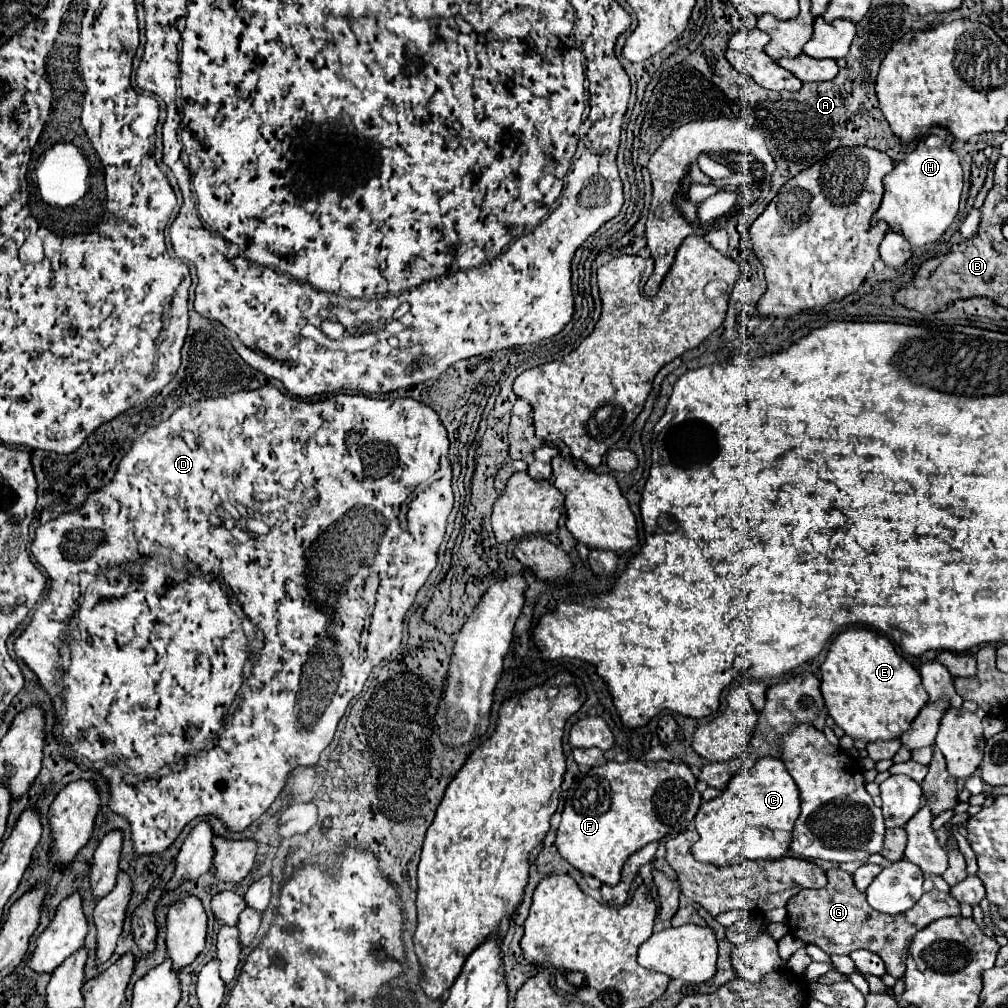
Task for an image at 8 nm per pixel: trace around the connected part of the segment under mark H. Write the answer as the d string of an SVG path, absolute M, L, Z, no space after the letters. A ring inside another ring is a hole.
M929 134L915 146L911 154L905 156L905 160L895 164L893 172L883 178L883 186L885 194L881 206L873 214L871 222L875 224L879 220L885 220L889 224L891 230L885 234L879 252L885 266L899 268L911 258L911 244L925 246L937 242L955 220L963 190L963 170L959 164L959 156L947 146L941 136ZM899 232L905 236L901 236Z

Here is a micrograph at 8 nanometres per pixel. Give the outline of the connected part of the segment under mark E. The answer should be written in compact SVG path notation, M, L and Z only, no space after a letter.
M847 628L831 642L827 658L821 664L821 694L835 724L841 726L847 736L863 738L865 742L901 738L929 700L925 688L921 686L919 672L895 652L893 644L883 634L869 628Z

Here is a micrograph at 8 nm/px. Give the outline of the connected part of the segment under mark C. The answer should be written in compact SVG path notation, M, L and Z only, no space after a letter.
M759 758L753 768L735 774L727 788L713 800L703 802L695 816L699 840L691 852L699 862L717 866L745 860L777 860L791 846L791 832L799 814L799 794L793 778L779 758Z

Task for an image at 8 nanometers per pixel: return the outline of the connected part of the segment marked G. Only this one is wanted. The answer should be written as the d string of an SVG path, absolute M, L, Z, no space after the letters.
M831 868L827 870L827 886L819 890L801 890L797 896L793 896L787 904L787 918L789 918L789 930L795 938L803 940L805 944L815 944L827 954L849 954L853 950L865 948L881 956L885 962L887 974L893 978L899 978L905 974L905 960L907 960L907 948L921 928L931 924L933 920L939 920L943 916L957 916L959 914L959 902L953 900L953 896L943 894L939 890L925 892L921 900L907 912L889 916L873 910L865 894L855 888L851 876L845 870Z

